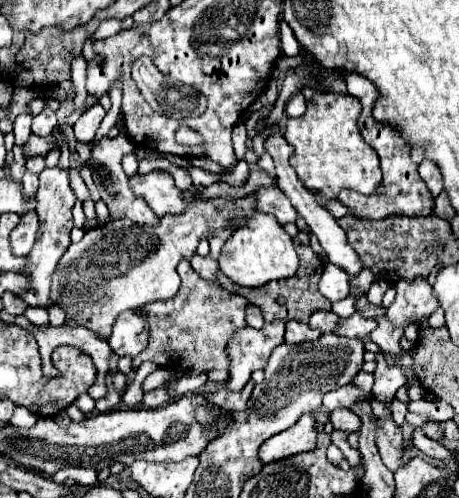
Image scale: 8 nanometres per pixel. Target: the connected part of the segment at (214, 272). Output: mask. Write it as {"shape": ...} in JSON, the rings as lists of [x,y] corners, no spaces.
{"shape":[[[195,255],[191,261],[191,267],[207,281],[213,281],[217,285],[217,275],[219,275],[219,263],[211,257],[199,257]]]}

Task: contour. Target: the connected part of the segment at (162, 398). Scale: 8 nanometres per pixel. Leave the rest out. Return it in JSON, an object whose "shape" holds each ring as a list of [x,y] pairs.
{"shape":[[[159,387],[155,391],[149,391],[143,397],[143,405],[145,407],[161,407],[163,403],[169,403],[169,401],[171,401],[171,395],[169,395],[169,391],[165,387]]]}

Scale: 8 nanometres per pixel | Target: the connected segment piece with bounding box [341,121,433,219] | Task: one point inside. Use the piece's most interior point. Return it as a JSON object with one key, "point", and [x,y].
{"point":[403,192]}

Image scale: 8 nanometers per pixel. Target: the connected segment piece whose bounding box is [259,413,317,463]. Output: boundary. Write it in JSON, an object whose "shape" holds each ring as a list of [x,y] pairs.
{"shape":[[[305,413],[293,427],[269,437],[269,441],[265,441],[259,447],[259,457],[263,463],[279,461],[303,451],[311,451],[315,449],[315,443],[317,443],[317,419],[313,413]]]}

